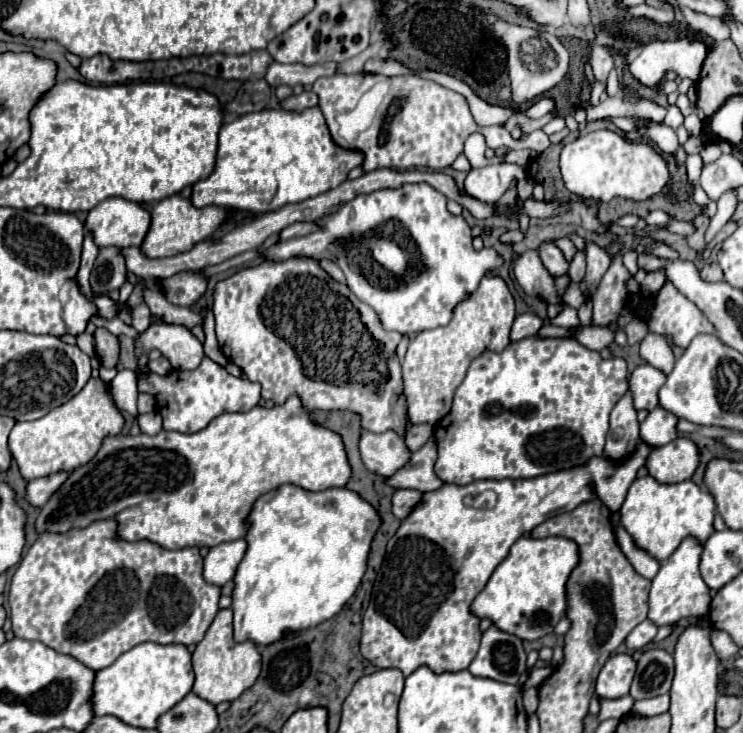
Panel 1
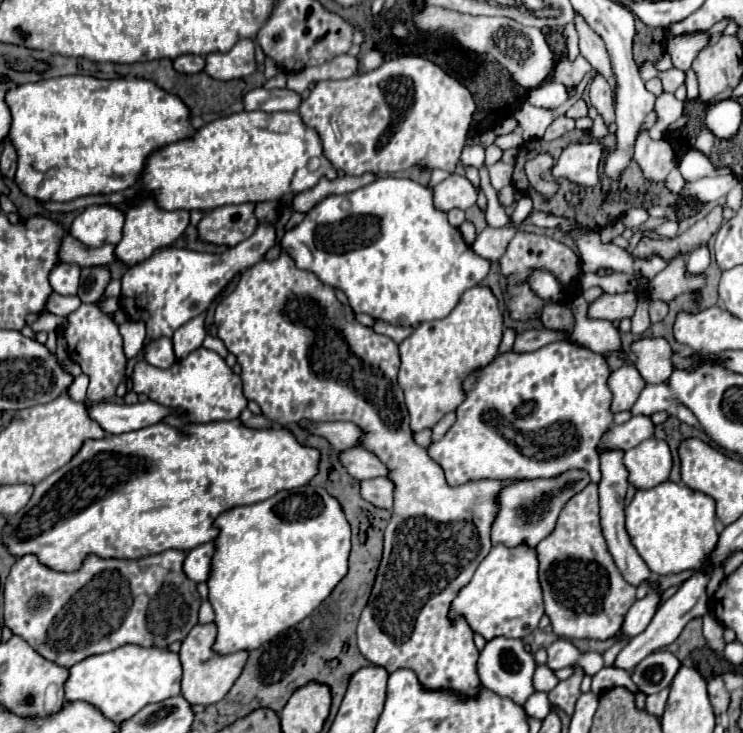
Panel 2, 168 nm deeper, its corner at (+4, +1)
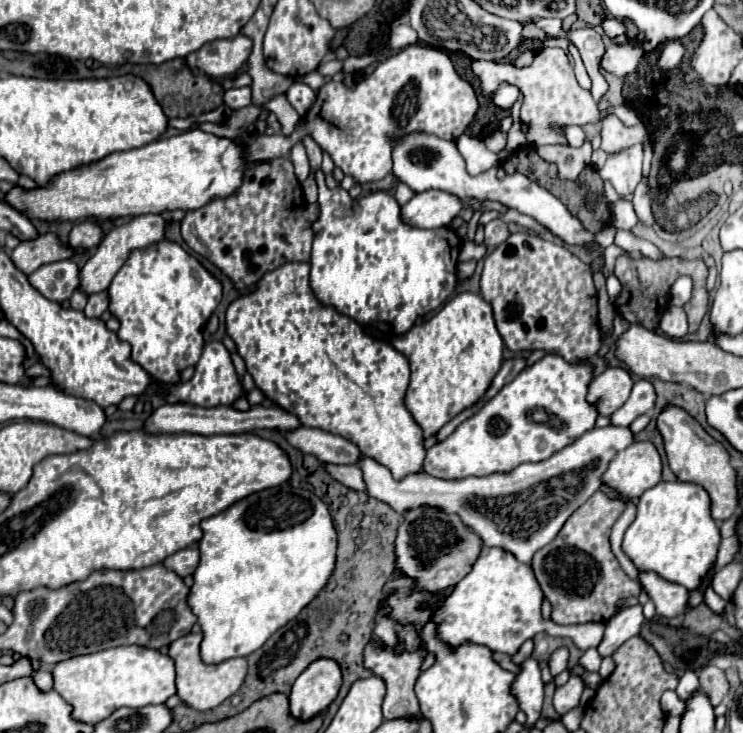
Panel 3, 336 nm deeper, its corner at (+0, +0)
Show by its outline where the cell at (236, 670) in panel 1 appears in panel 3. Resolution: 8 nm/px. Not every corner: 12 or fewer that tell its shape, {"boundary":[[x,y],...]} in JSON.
{"boundary":[[202,634],[170,644],[178,696],[210,710],[238,692],[246,658],[204,664]]}

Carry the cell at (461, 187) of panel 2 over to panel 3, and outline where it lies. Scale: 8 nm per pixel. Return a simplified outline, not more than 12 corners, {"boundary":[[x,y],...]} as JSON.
{"boundary":[[426,190],[402,206],[404,222],[448,226],[464,208],[450,192]]}

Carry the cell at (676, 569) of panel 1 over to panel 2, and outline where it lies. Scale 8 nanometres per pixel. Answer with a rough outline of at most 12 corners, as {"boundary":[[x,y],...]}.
{"boundary":[[656,587],[624,615],[620,635],[634,637],[658,609]]}

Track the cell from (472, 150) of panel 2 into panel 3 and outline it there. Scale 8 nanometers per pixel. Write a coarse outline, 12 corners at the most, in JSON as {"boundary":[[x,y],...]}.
{"boundary":[[464,134],[456,146],[470,176],[490,170],[498,156]]}

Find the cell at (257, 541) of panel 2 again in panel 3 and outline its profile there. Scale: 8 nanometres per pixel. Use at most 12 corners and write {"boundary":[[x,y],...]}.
{"boundary":[[282,484],[202,520],[188,604],[206,664],[318,596],[338,532]]}

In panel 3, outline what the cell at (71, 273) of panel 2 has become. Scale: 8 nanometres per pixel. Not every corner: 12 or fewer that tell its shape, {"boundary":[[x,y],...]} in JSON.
{"boundary":[[72,260],[40,266],[28,280],[48,300],[62,302],[78,290]]}

